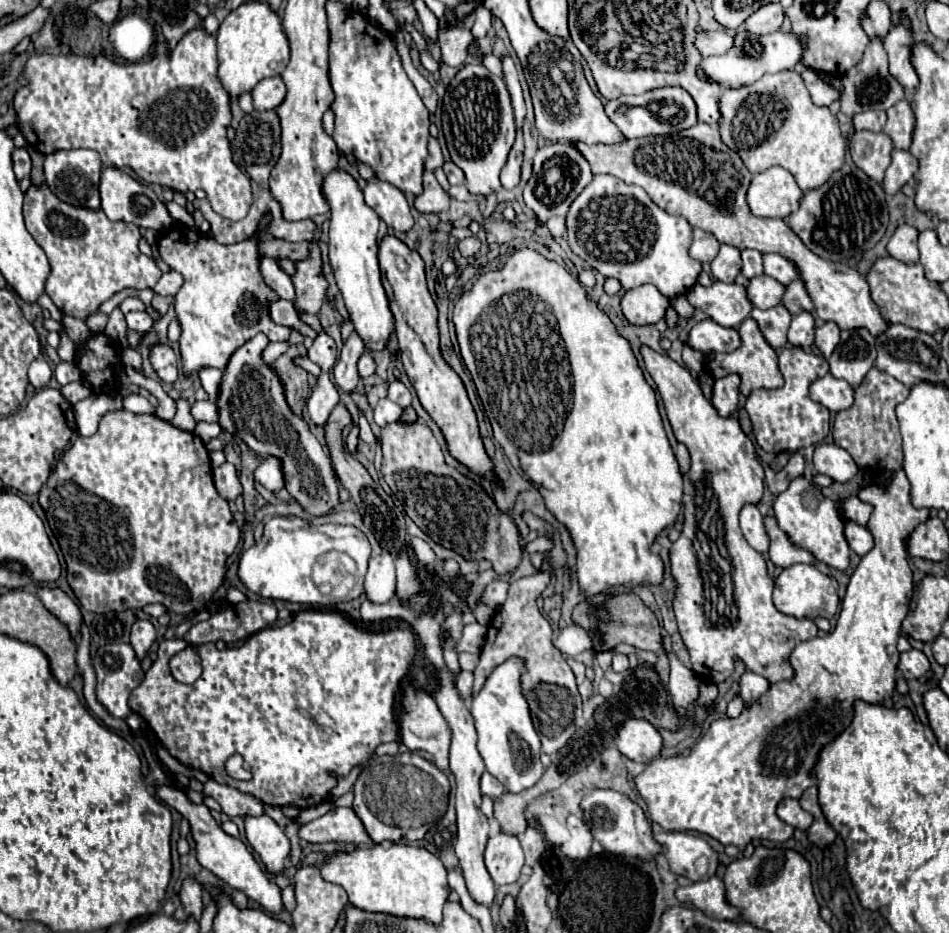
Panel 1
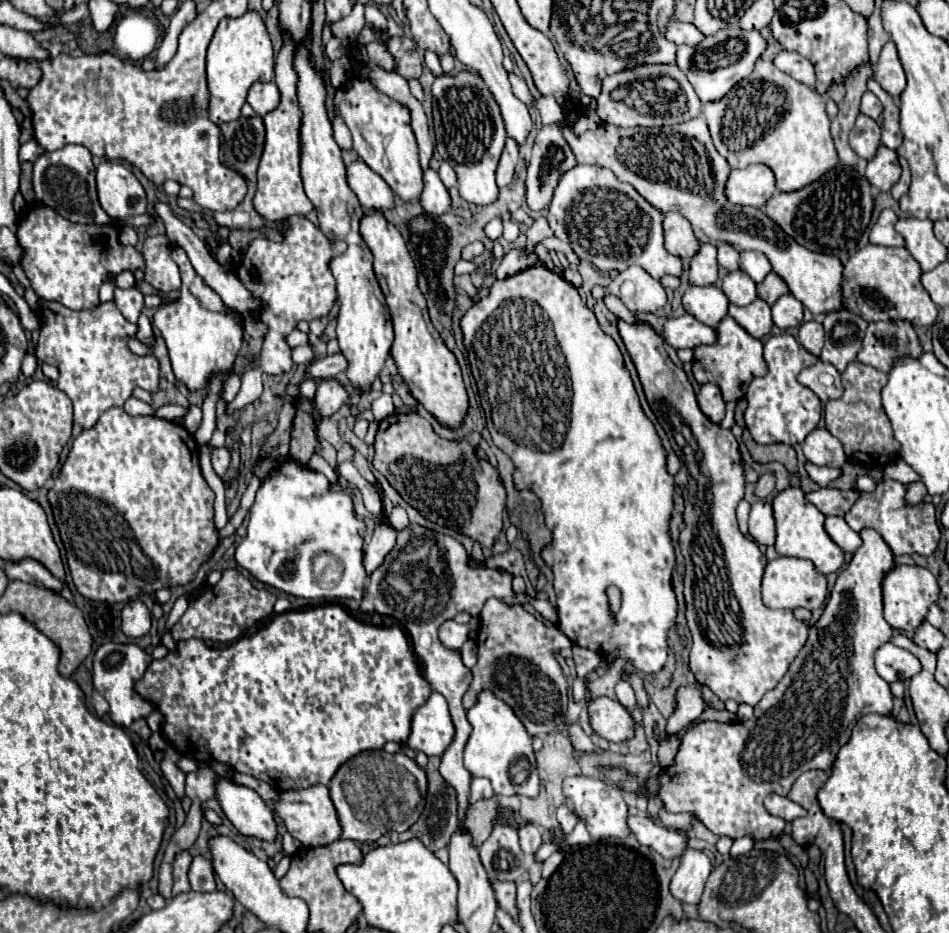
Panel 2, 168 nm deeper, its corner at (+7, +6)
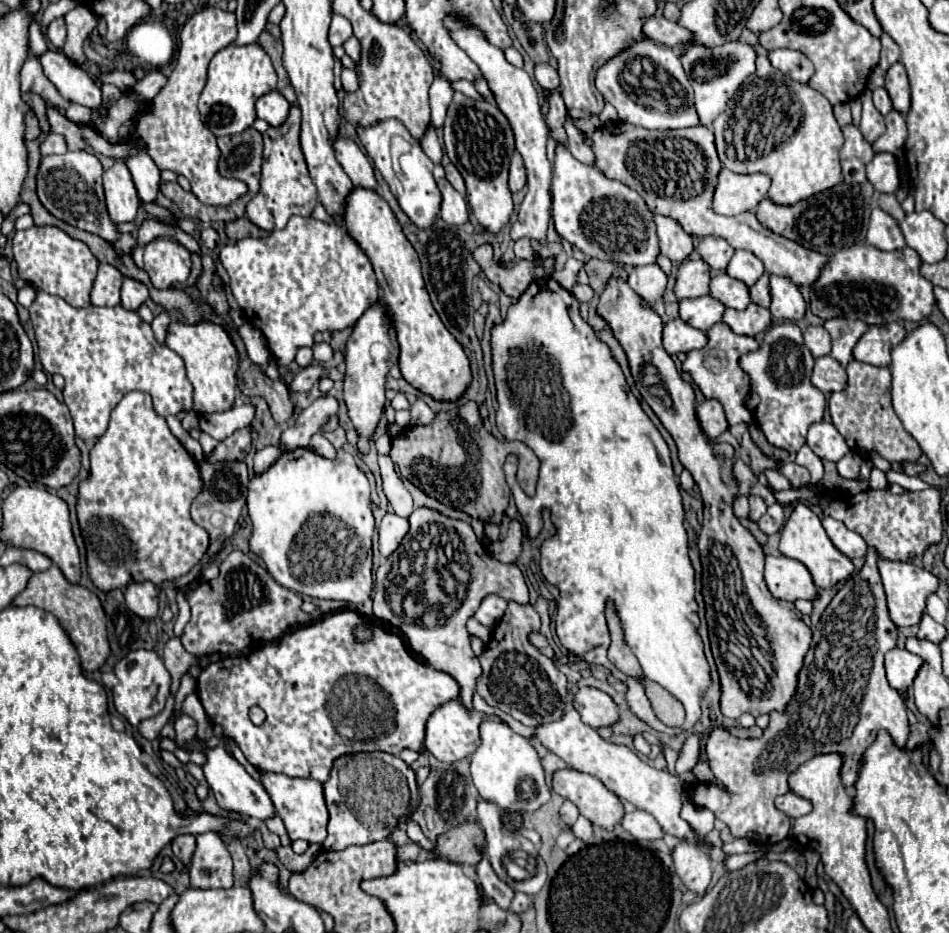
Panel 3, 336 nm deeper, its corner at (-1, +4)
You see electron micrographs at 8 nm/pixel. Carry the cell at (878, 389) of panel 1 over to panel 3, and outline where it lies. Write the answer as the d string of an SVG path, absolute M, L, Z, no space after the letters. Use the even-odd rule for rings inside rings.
M852 361L846 367L846 373L848 373L848 387L840 393L832 393L828 401L828 409L832 415L832 423L846 439L848 447L866 459L870 459L870 455L876 451L880 457L884 457L890 463L918 461L922 451L918 443L904 431L890 403L890 369Z

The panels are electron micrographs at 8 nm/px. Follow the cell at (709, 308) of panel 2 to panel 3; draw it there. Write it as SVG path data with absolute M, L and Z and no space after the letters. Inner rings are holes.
M712 295L680 301L680 317L700 331L708 331L712 325L722 321L724 309L726 307L718 299L712 299Z

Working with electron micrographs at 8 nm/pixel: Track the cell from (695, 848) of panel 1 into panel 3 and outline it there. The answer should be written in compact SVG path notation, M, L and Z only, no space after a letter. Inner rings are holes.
M632 811L626 813L622 819L622 827L636 839L644 839L644 841L656 841L656 839L664 839L664 831L662 827L656 823L656 819L652 819L652 815L648 815L646 811Z

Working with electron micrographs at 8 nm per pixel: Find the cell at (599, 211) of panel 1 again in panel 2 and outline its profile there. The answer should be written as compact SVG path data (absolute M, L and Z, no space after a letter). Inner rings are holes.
M576 165L570 171L566 171L560 177L554 189L554 197L548 205L548 225L554 237L568 243L582 261L588 261L602 271L610 271L610 269L624 271L630 265L640 265L654 279L660 279L662 275L678 277L682 273L682 263L678 257L670 255L664 249L664 229L660 221L662 221L662 213L654 209L632 185L618 181L610 169L598 165Z

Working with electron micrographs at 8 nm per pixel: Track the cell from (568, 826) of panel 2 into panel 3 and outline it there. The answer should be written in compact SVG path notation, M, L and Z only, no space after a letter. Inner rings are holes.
M564 801L564 805L560 807L560 817L562 817L562 821L568 825L568 827L572 827L574 823L576 823L576 819L578 819L578 809L576 809L576 805L572 803L572 801Z

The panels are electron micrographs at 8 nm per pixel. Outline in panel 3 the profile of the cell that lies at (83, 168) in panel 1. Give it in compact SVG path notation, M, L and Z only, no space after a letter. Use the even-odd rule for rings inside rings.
M66 151L64 155L42 157L38 171L38 197L40 203L54 217L88 233L100 235L108 243L116 243L120 239L120 231L106 211L102 189L102 165L94 153Z

